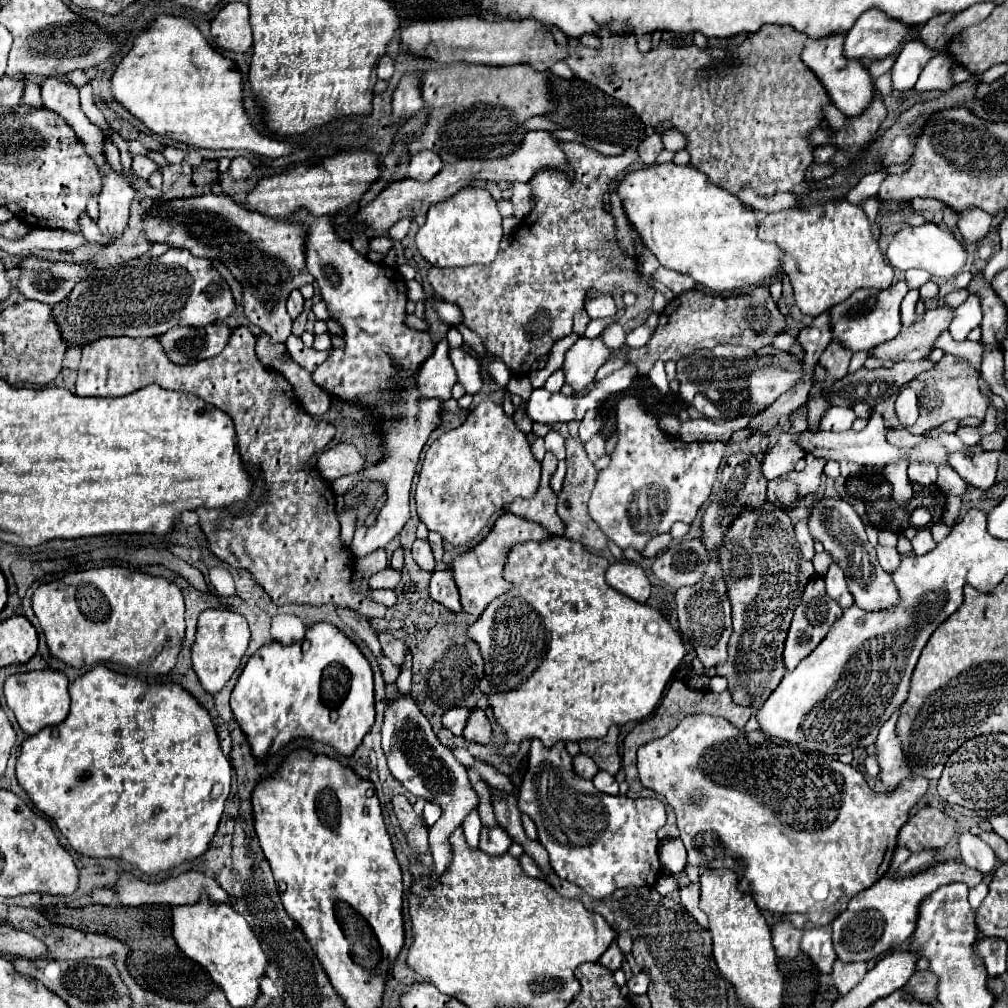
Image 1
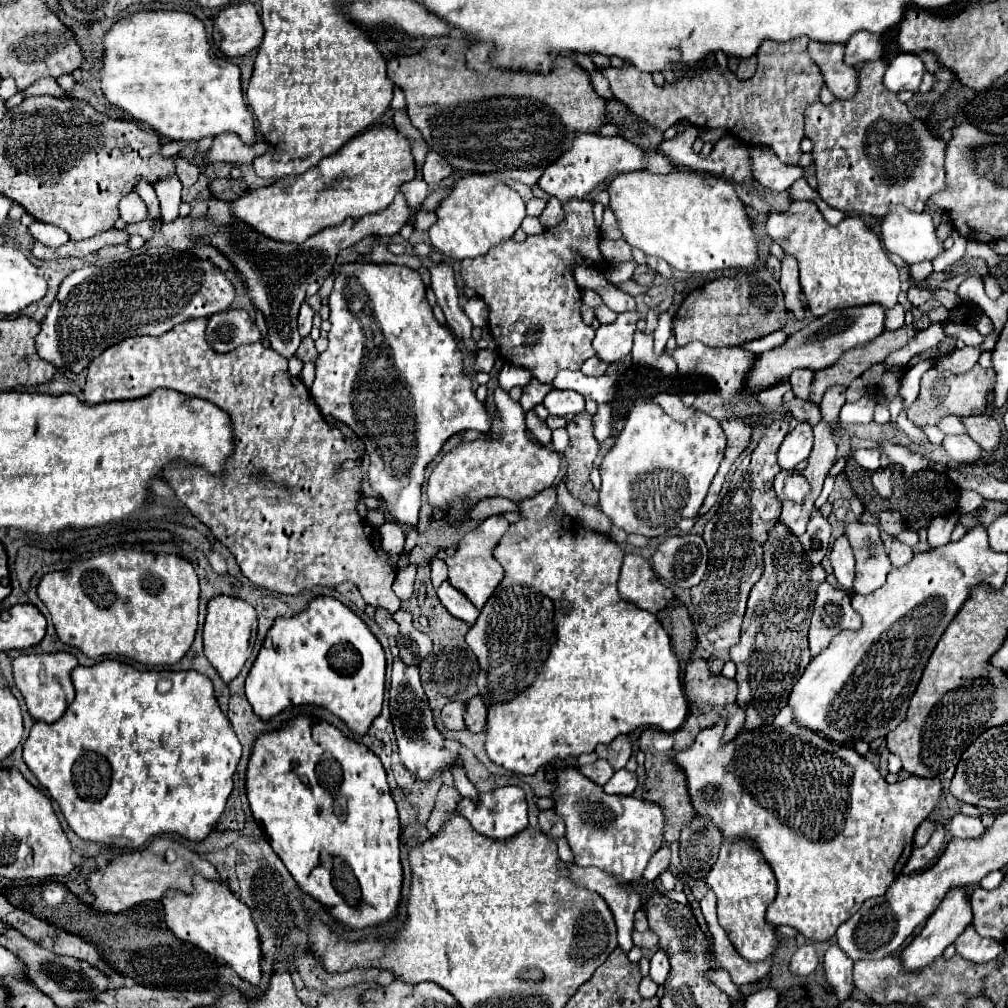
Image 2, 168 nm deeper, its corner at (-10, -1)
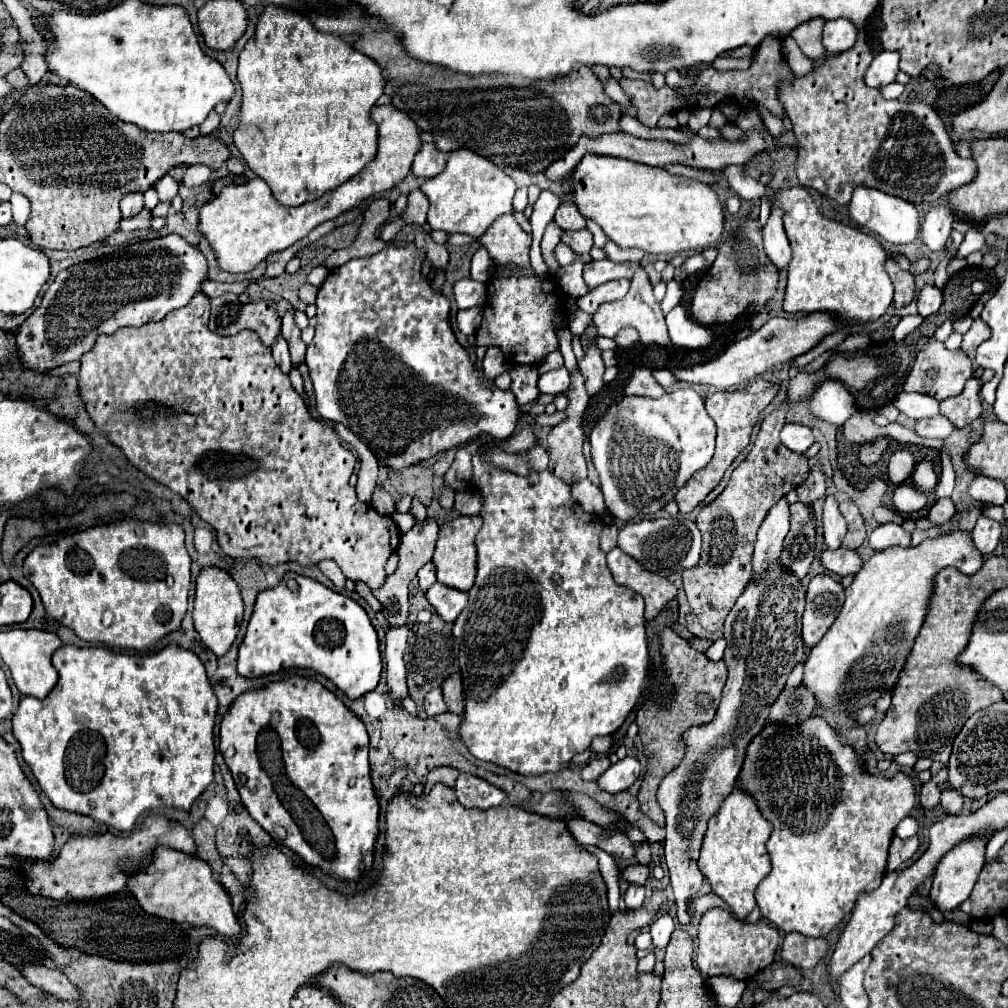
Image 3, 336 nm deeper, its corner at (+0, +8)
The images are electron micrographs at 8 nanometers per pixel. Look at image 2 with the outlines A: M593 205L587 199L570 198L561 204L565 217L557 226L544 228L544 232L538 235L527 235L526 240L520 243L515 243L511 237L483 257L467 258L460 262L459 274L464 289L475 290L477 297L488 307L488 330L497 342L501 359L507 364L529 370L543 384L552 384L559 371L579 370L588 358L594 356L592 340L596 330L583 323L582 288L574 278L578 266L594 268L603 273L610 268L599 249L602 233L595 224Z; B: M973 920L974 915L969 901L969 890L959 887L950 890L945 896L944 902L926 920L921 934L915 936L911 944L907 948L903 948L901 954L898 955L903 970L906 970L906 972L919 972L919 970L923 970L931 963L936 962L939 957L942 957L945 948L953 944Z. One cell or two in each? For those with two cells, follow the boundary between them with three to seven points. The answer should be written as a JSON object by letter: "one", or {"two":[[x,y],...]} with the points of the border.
{"A":"one","B":"one"}

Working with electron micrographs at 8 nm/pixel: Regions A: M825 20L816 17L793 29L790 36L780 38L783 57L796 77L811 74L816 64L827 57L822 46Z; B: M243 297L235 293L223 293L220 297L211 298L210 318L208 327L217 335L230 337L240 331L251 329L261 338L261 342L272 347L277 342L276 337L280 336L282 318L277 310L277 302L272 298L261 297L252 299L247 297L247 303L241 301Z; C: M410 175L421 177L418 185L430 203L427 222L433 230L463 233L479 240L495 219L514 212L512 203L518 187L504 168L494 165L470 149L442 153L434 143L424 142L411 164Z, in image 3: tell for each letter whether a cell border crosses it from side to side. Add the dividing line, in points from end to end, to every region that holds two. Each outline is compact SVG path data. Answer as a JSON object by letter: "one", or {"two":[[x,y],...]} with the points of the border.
{"A":{"two":[[789,36],[798,48],[815,64]]},"B":"one","C":{"two":[[448,154],[444,168],[434,176],[423,180]]}}

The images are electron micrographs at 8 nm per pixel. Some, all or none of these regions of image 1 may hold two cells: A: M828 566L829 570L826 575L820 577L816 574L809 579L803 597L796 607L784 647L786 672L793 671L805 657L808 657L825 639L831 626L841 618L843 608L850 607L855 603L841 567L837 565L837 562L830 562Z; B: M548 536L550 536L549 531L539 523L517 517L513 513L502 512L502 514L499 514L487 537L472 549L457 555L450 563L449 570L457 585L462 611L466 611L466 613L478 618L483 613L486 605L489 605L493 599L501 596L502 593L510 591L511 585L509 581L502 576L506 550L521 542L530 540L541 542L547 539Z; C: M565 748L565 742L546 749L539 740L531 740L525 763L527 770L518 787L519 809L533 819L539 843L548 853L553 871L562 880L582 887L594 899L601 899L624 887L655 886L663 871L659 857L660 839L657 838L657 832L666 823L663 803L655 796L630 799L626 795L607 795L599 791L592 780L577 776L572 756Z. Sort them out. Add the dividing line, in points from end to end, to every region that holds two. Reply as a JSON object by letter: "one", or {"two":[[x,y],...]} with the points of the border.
{"A":{"two":[[822,577],[825,591],[842,608]]},"B":"one","C":"one"}

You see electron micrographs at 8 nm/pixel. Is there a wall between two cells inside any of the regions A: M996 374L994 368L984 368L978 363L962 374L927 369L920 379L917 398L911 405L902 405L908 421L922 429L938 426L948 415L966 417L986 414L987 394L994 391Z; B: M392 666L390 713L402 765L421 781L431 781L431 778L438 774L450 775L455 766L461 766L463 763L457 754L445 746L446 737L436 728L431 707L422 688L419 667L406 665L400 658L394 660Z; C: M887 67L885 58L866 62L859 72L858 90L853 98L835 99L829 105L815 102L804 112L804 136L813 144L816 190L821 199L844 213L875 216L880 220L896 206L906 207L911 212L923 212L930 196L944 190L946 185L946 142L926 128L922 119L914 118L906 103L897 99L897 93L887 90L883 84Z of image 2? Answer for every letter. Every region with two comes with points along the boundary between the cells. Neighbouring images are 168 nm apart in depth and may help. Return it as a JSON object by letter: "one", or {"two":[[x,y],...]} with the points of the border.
{"A":"one","B":"one","C":"one"}

